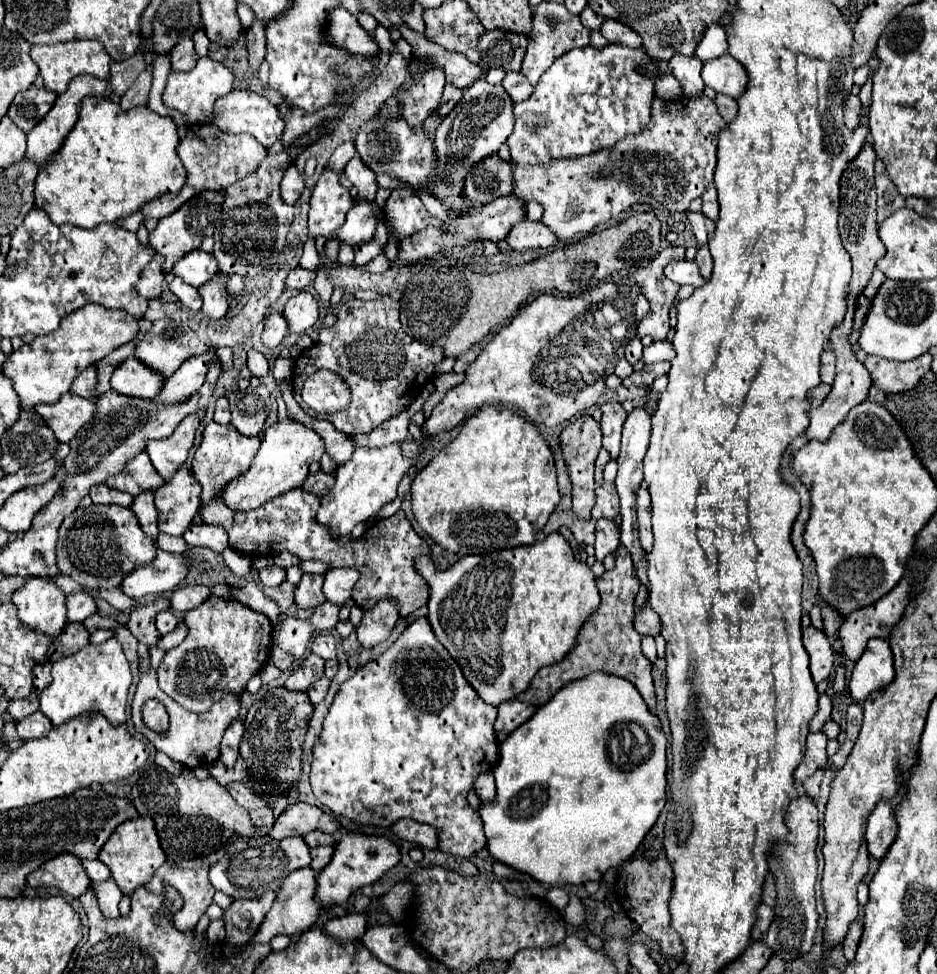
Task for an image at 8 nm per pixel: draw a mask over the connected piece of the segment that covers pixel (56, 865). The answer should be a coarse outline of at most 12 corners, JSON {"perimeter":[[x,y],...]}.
{"perimeter":[[60,854],[28,874],[32,888],[54,886],[74,898],[90,878],[76,856]]}

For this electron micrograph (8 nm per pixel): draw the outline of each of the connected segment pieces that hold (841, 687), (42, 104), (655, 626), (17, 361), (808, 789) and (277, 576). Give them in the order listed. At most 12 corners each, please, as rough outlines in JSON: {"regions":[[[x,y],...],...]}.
{"regions":[[[842,662],[836,666],[832,682],[834,696],[846,690],[846,668]],[[56,92],[16,94],[8,116],[30,132],[54,106]],[[648,604],[636,608],[634,626],[640,634],[660,632],[660,618]],[[86,304],[2,368],[22,408],[56,404],[138,320]],[[822,770],[810,776],[802,786],[804,792],[818,800]],[[272,564],[260,570],[264,586],[280,586],[286,570]]]}

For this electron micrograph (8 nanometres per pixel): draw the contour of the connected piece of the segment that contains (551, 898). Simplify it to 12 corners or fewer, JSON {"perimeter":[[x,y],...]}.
{"perimeter":[[550,888],[546,900],[564,910],[568,892],[564,888]]}

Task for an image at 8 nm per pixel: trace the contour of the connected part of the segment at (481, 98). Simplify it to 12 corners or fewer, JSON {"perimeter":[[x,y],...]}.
{"perimeter":[[478,80],[436,130],[432,188],[460,208],[464,176],[512,134],[512,100]]}

